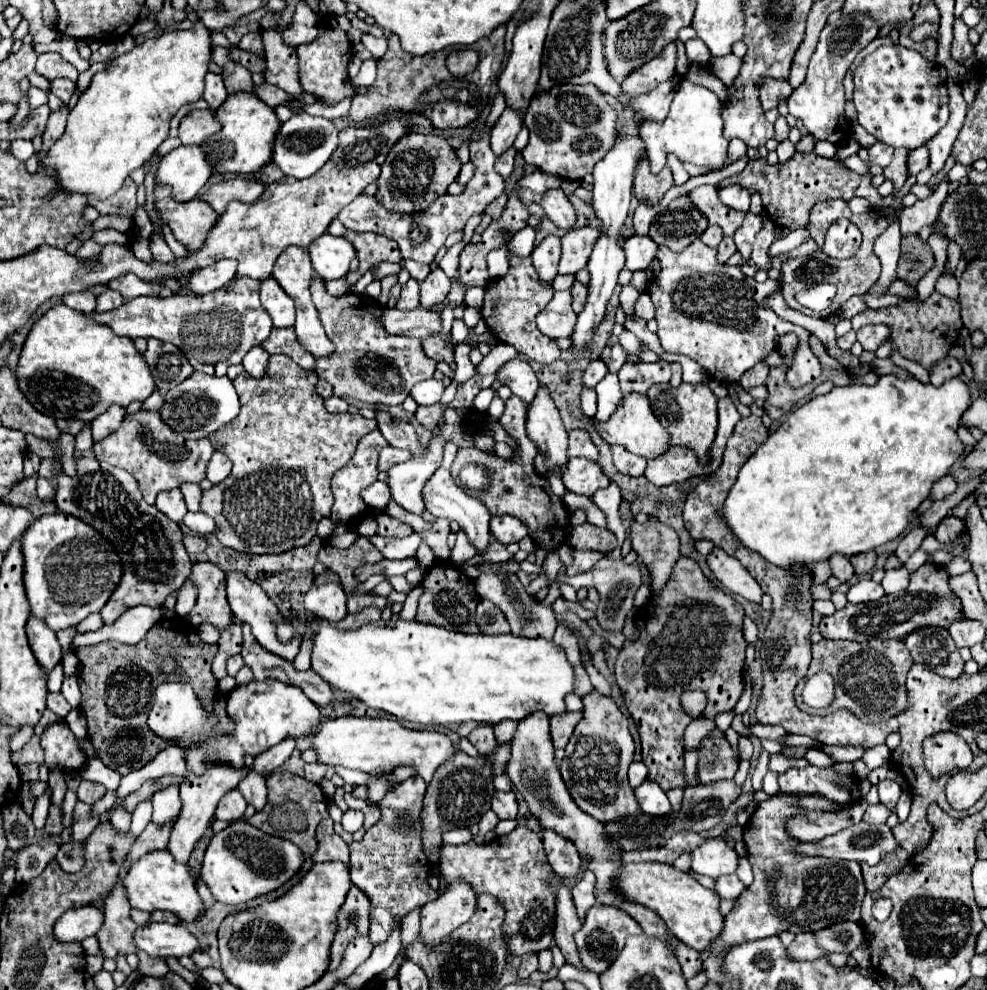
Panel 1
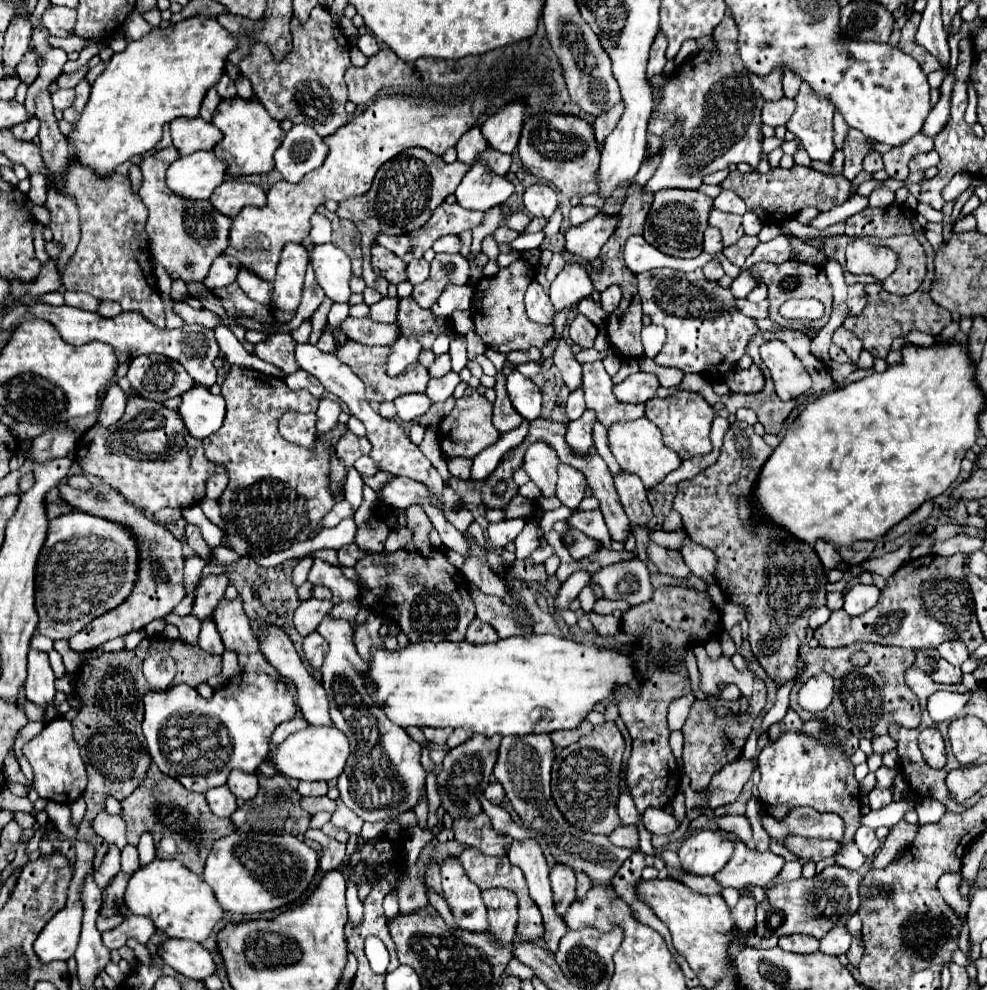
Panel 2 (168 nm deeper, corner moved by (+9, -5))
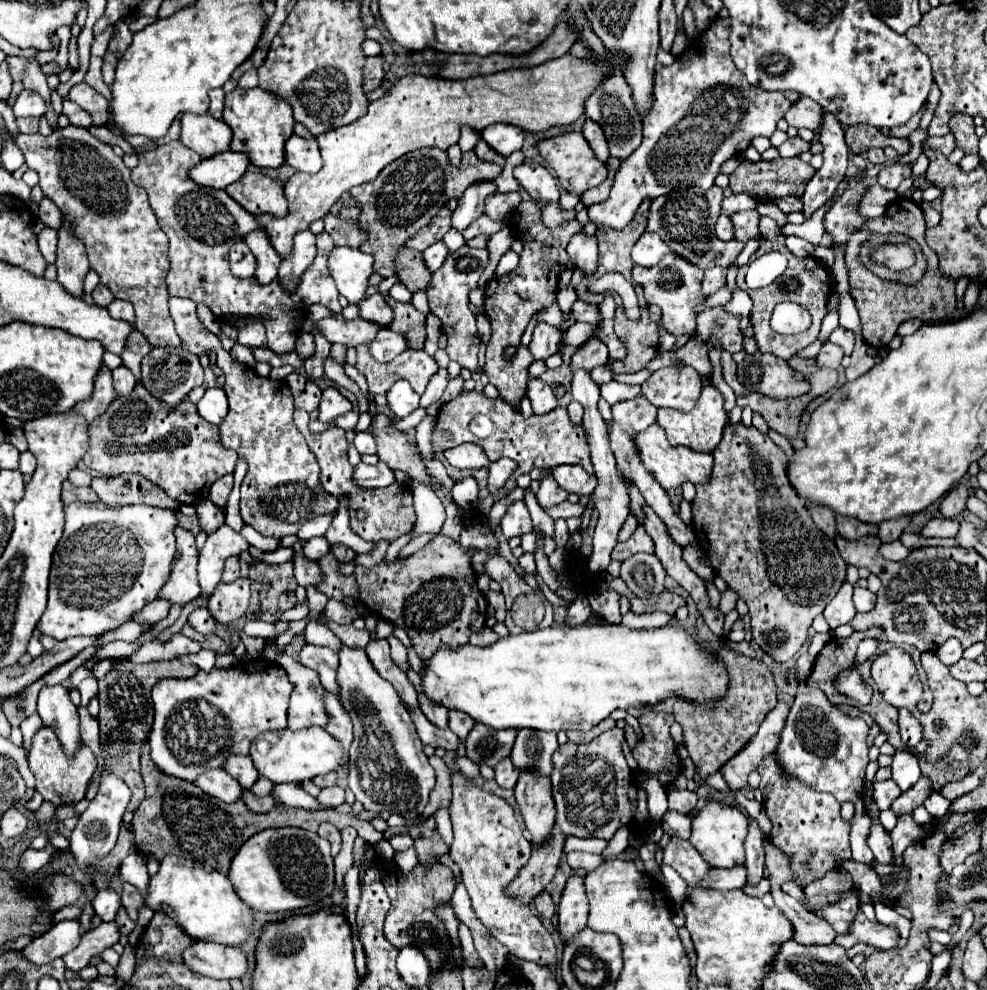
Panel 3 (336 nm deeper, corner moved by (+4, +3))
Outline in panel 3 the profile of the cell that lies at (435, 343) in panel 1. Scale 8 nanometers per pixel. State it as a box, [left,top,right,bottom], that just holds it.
[367,328,407,362]

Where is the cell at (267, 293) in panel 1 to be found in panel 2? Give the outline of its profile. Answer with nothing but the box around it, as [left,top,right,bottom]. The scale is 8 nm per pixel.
[238,270,272,304]

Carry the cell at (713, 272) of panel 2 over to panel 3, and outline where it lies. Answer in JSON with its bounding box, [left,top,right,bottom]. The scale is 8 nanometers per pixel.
[701,268,727,298]

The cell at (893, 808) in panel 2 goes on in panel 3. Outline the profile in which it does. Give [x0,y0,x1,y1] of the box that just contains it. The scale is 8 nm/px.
[924,792,953,818]

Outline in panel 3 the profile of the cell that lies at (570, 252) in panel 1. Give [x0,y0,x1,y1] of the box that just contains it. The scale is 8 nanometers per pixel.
[589,18,791,230]

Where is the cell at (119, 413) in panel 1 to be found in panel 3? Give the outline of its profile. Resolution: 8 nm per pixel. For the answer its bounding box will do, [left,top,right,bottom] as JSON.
[113,366,137,396]

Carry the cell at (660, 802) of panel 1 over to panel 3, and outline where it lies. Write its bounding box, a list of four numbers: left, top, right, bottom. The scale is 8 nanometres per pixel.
[661,812,691,838]

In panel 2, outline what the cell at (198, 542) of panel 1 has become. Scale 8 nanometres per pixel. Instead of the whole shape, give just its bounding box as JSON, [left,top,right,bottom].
[184,524,210,560]

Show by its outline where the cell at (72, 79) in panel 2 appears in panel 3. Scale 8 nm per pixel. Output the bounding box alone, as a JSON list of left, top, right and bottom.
[91,26,115,56]

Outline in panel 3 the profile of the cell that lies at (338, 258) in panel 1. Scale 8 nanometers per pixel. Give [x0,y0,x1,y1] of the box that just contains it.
[329,246,373,304]

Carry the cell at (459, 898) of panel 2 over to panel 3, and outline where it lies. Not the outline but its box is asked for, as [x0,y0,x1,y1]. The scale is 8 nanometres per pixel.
[447,764,557,970]

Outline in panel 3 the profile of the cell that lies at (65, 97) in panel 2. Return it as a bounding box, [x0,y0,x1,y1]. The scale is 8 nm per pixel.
[69,82,109,126]

